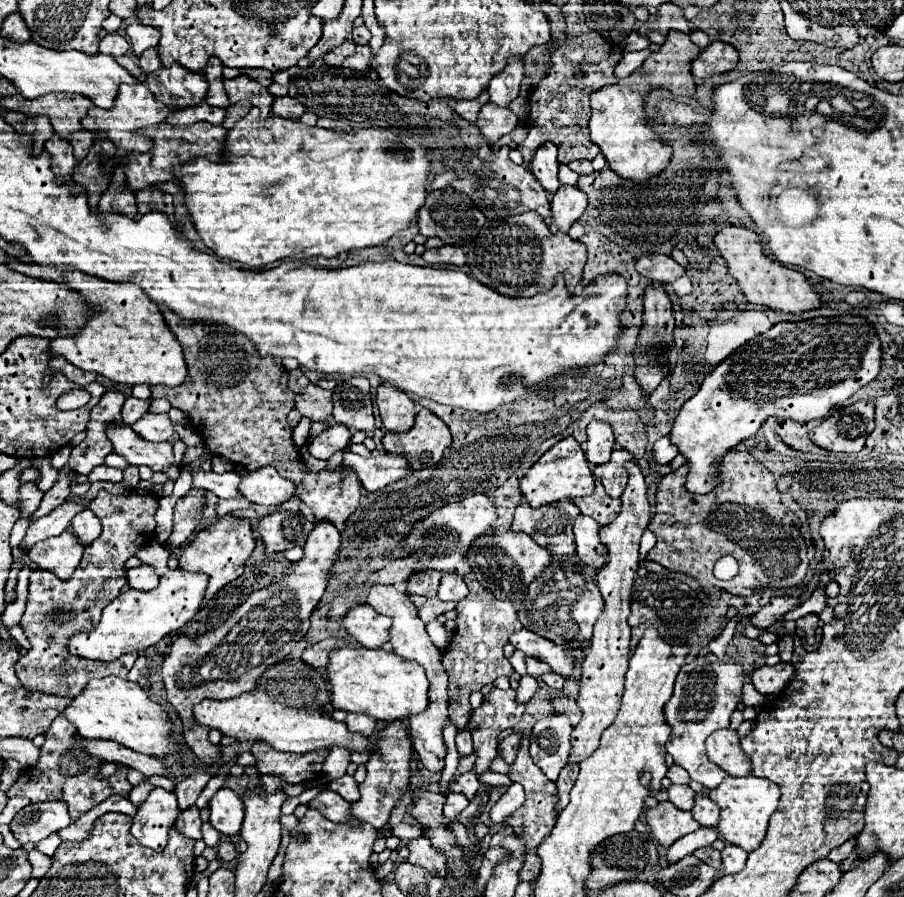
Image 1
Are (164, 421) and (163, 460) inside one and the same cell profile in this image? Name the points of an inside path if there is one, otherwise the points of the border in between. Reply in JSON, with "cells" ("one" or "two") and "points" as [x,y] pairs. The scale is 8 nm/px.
{"cells":"two","points":[[130,426],[130,430],[135,431],[135,433],[139,435],[140,438],[146,439],[147,441],[171,441]]}

